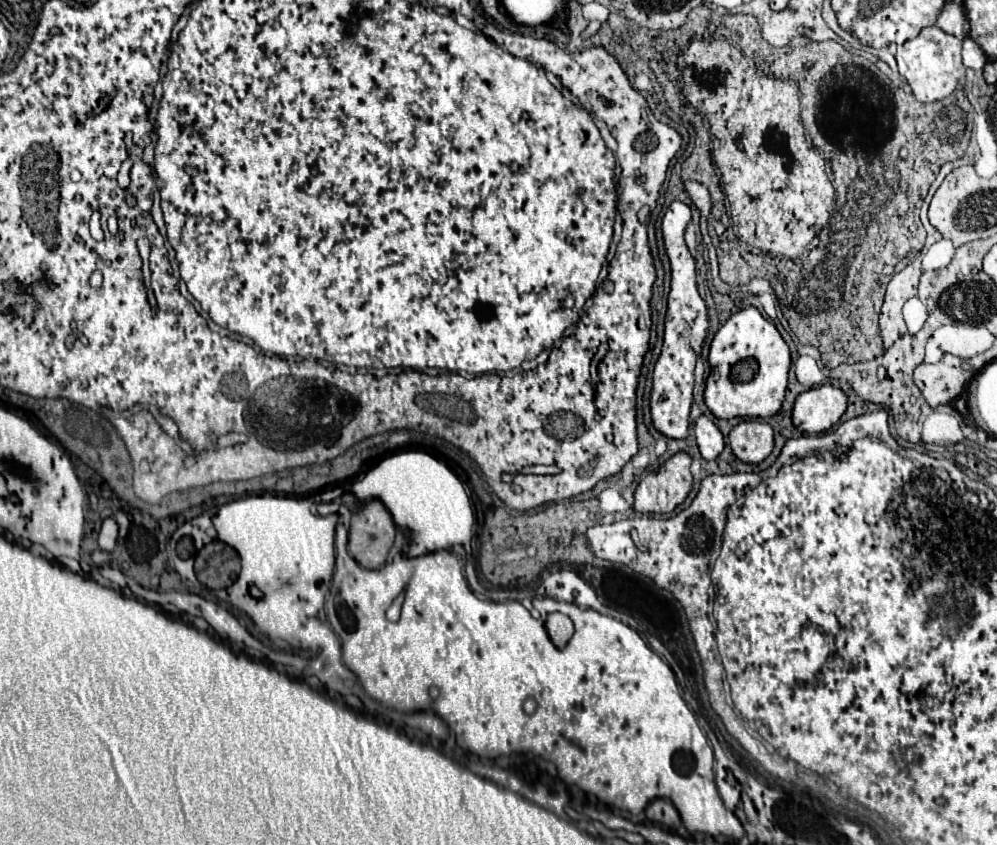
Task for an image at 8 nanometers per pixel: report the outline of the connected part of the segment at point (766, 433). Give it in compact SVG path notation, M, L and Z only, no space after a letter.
M742 420L730 430L728 440L734 456L748 464L760 464L774 448L774 432L760 420Z

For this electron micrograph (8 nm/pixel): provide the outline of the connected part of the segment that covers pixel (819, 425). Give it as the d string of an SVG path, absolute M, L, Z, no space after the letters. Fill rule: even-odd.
M824 384L802 392L792 408L792 424L808 434L818 434L830 430L840 416L846 412L846 394L832 386Z

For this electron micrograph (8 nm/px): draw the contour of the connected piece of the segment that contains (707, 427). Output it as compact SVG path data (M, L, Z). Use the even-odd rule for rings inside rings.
M700 416L694 424L692 430L696 434L696 442L698 442L698 450L702 454L704 460L714 460L718 458L718 454L724 450L724 436L722 432L714 426L712 420L708 420L706 416Z

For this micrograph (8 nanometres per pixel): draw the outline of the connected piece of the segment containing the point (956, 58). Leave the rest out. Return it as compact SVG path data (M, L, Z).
M938 26L924 28L916 38L904 42L898 48L896 62L898 62L900 76L906 78L906 82L910 84L918 102L926 104L926 102L944 100L946 96L950 96L956 90L960 78L966 74L960 52L962 52L962 40L940 30Z

